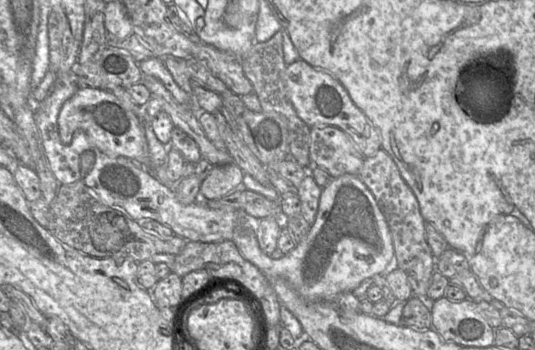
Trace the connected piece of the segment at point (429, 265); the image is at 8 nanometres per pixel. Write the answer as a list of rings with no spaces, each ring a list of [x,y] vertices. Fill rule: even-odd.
[[[382,148],[374,155],[365,157],[359,177],[374,196],[386,218],[392,235],[397,267],[406,273],[412,293],[427,300],[435,271],[435,258],[426,241],[424,218],[413,191],[401,177],[394,160]]]

